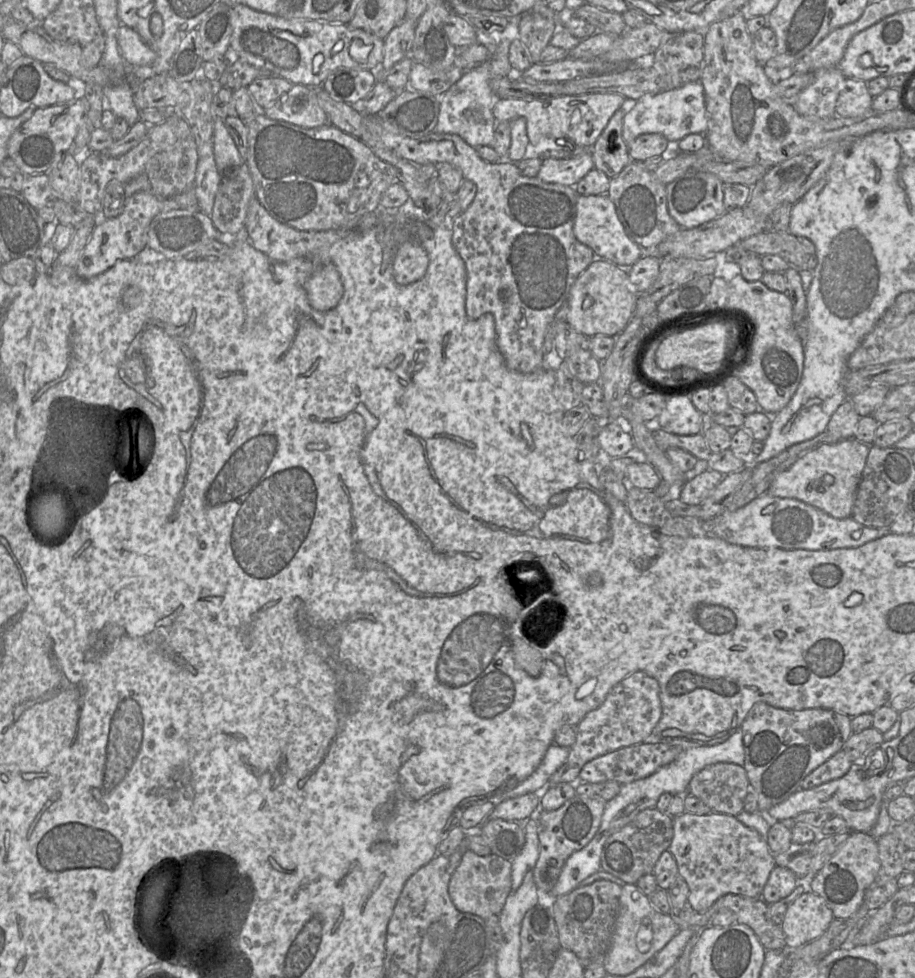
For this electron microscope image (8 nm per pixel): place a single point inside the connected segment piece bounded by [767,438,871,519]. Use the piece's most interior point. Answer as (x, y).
(827, 477)

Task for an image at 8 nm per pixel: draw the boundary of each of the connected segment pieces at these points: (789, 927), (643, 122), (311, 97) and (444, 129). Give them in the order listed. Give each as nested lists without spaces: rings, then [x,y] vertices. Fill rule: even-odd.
[[[806,891],[788,906],[781,924],[788,949],[794,949],[821,936],[834,916],[826,901]]]
[[[693,81],[679,88],[645,95],[636,101],[634,107],[623,119],[622,136],[630,147],[634,140],[642,134],[661,134],[671,144],[677,144],[690,134],[706,134],[709,119],[706,111],[704,88],[701,82]]]
[[[293,85],[275,103],[263,108],[270,119],[285,121],[304,128],[329,126],[329,119],[320,107],[315,88]]]
[[[492,59],[473,70],[465,71],[462,77],[440,97],[438,122],[433,132],[457,135],[474,148],[492,146],[497,121],[493,115],[496,97],[490,86],[491,79]]]

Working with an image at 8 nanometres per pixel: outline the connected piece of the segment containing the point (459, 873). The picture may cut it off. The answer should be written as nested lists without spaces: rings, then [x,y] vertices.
[[[466,850],[461,862],[451,876],[448,893],[457,910],[486,920],[492,915],[499,915],[511,891],[512,863],[495,854],[478,856]]]

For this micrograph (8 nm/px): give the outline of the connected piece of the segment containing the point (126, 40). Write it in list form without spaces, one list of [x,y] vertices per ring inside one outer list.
[[[122,24],[117,32],[117,43],[121,56],[129,68],[152,66],[156,53],[132,28]]]

